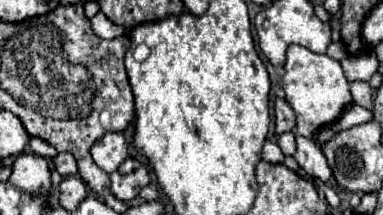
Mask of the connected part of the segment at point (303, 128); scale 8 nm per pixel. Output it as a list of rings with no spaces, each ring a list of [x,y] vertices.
[[[291,45],[287,49],[287,61],[285,61],[285,75],[281,79],[281,87],[285,91],[285,99],[295,111],[297,117],[297,135],[313,139],[315,133],[333,121],[337,121],[343,113],[343,109],[351,103],[349,83],[345,79],[345,73],[341,69],[341,63],[321,55],[313,53],[307,47]]]

